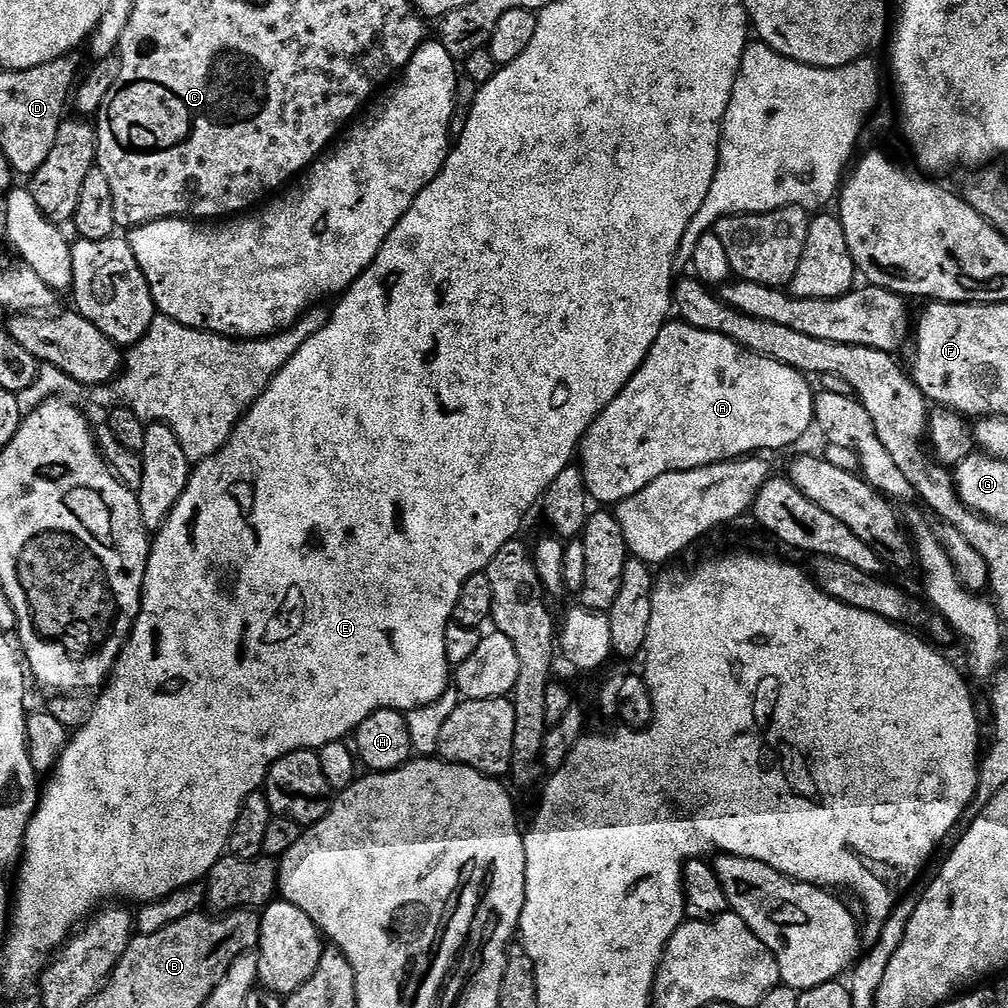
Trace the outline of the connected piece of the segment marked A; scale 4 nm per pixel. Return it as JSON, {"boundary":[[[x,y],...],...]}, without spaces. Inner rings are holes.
{"boundary":[[[683,322],[665,324],[658,334],[654,346],[650,346],[650,354],[634,374],[634,378],[630,378],[630,382],[618,394],[618,398],[614,398],[614,402],[610,402],[610,406],[606,406],[606,410],[600,412],[600,417],[590,425],[588,433],[580,442],[578,464],[584,469],[584,481],[589,497],[595,503],[596,500],[600,503],[597,505],[615,506],[621,504],[626,498],[638,494],[638,490],[646,490],[646,486],[650,486],[650,482],[654,482],[654,478],[662,478],[662,474],[705,468],[711,464],[722,464],[725,460],[748,458],[753,454],[768,454],[764,452],[776,452],[779,448],[788,448],[791,444],[798,443],[807,434],[808,427],[812,428],[814,424],[816,397],[814,389],[812,390],[808,383],[810,380],[805,373],[794,370],[777,360],[759,356],[757,352],[743,348],[738,342],[734,342],[722,334],[714,334],[710,330],[698,330]]]}

